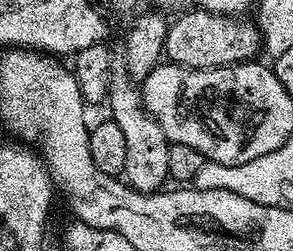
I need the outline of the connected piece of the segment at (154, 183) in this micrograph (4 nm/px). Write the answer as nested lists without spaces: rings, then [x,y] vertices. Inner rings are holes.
[[[113,71],[112,81],[110,82],[110,90],[108,91],[108,99],[106,108],[109,108],[110,118],[122,129],[122,134],[126,137],[126,166],[124,167],[122,176],[129,188],[138,190],[139,192],[159,192],[165,187],[164,183],[169,183],[170,170],[168,149],[168,139],[166,134],[162,134],[162,126],[158,126],[156,119],[151,116],[144,105],[144,94],[141,85],[128,75],[127,71]]]

